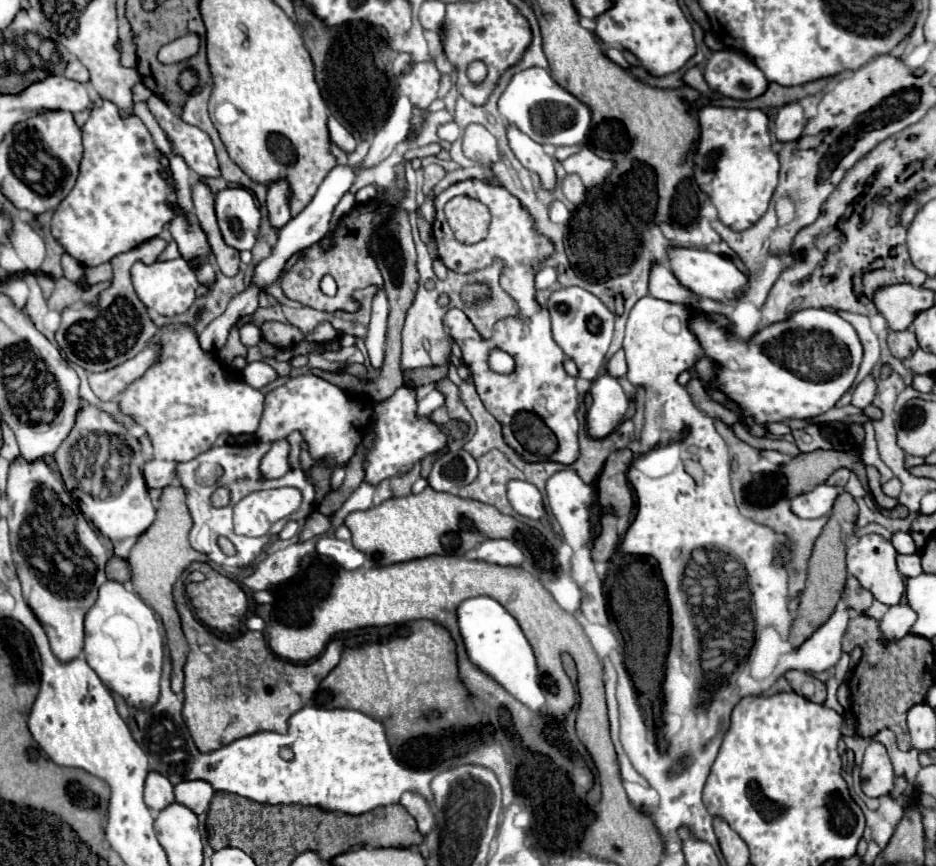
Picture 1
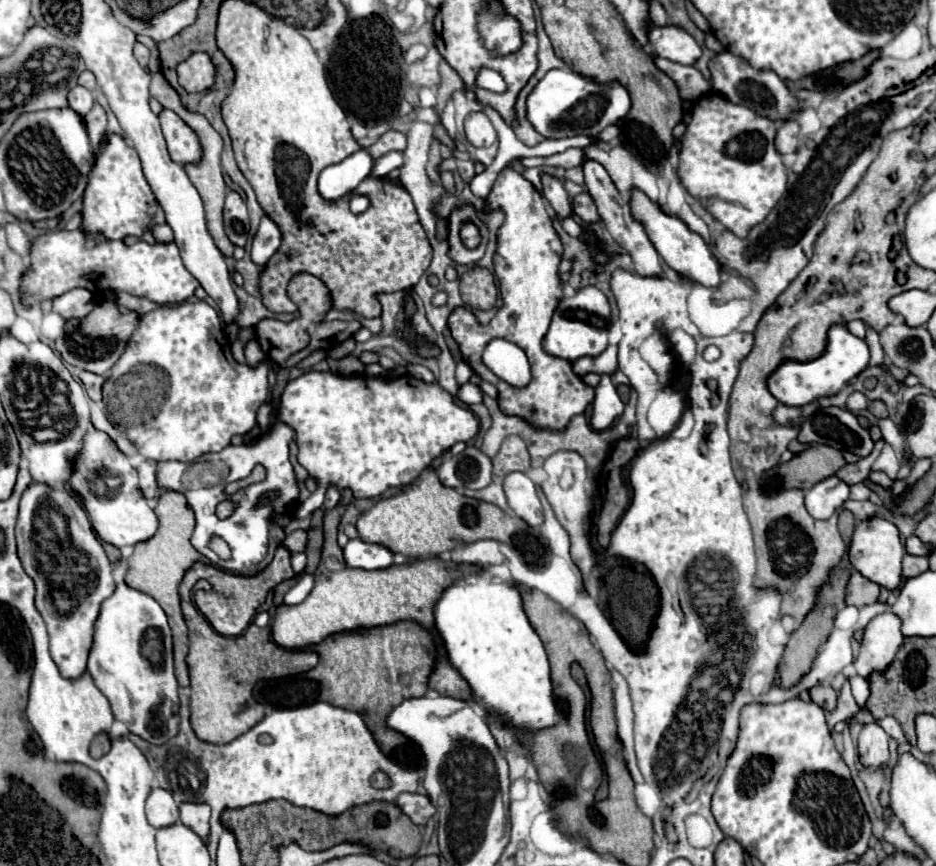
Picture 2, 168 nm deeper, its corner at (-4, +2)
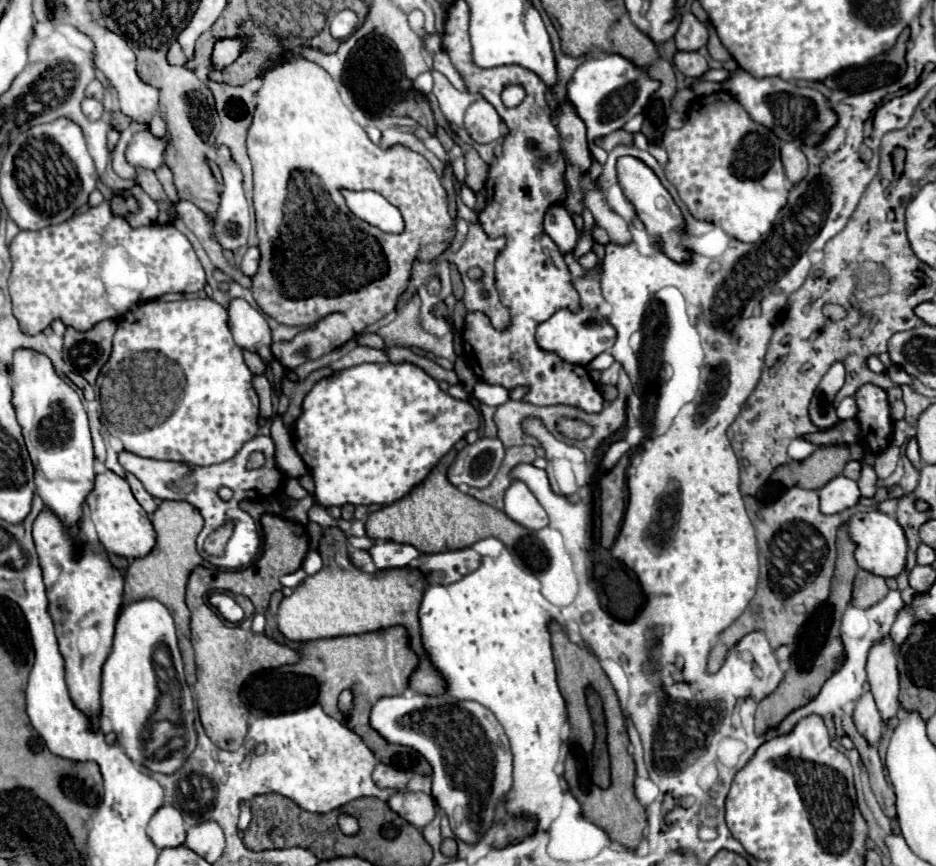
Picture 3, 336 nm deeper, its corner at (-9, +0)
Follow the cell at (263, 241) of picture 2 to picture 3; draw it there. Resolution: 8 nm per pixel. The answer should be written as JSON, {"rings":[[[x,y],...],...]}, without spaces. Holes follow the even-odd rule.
{"rings":[[[250,246],[248,252],[244,254],[244,260],[242,260],[242,272],[246,276],[254,276],[258,272],[258,264],[260,264],[260,248]]]}

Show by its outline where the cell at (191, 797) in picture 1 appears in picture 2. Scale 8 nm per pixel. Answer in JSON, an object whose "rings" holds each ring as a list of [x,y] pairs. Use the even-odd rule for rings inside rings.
{"rings":[[[183,804],[181,806],[181,822],[195,830],[195,834],[199,834],[199,838],[203,840],[203,844],[207,844],[209,840],[209,818],[211,818],[211,810],[207,804]]]}

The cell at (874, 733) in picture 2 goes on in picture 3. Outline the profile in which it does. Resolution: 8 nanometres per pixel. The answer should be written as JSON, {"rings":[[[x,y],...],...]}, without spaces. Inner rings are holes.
{"rings":[[[870,692],[860,696],[860,700],[856,702],[854,724],[856,724],[858,732],[868,740],[868,744],[876,746],[882,740],[882,736],[884,736],[884,722],[880,718],[880,712],[878,712]]]}

